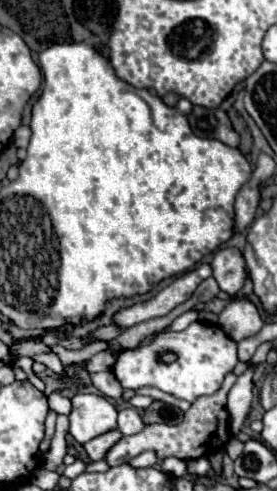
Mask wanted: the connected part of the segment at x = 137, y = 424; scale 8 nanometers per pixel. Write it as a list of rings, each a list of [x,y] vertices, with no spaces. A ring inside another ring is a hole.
[[[125,408],[119,410],[119,432],[123,436],[131,436],[131,434],[139,434],[145,428],[145,422],[141,420],[139,412],[135,408]]]

